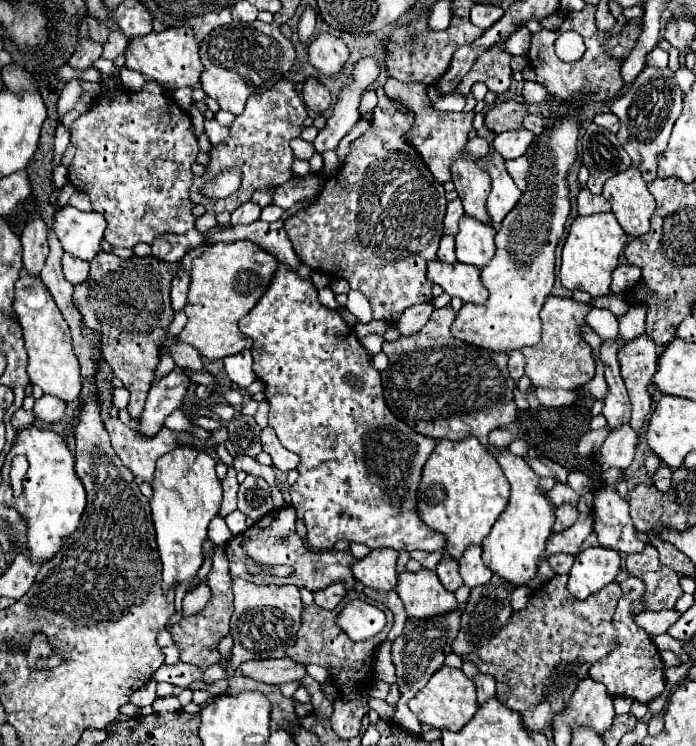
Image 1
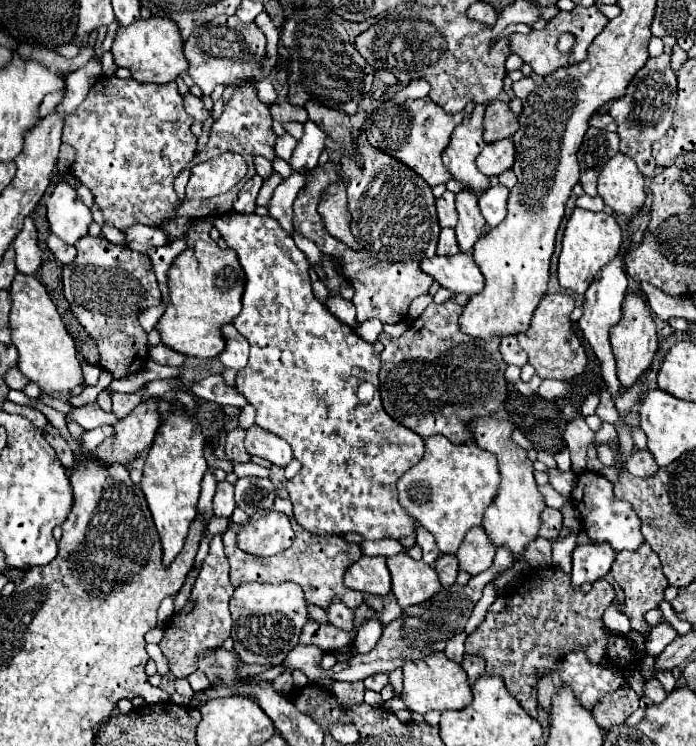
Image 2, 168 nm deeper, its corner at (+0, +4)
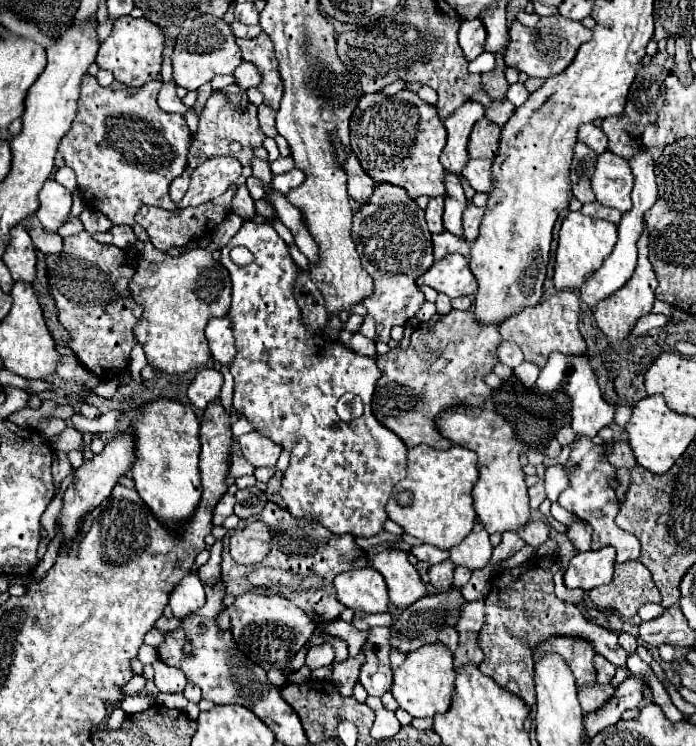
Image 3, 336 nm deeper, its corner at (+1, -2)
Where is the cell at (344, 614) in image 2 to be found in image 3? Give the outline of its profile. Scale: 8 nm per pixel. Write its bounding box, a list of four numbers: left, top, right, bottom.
[360,627,392,697]

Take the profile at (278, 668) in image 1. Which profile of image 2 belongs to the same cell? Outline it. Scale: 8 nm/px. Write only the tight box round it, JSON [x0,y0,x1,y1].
[285,645,327,681]

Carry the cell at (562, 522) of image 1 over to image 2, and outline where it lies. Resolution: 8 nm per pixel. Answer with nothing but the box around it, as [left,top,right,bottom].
[539,507,561,539]

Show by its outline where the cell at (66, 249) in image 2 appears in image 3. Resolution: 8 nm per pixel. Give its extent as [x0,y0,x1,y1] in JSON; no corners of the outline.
[30,215,64,255]

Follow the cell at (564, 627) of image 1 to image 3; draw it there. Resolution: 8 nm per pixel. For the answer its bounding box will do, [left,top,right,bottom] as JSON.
[478,557,628,709]

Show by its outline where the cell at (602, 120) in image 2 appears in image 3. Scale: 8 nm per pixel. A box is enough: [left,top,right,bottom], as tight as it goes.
[578,125,608,153]

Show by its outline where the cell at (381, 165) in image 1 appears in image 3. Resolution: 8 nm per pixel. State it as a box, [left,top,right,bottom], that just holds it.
[352,183,434,341]

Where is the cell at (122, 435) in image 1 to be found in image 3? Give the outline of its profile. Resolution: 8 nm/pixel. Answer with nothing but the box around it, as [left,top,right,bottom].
[52,427,86,453]

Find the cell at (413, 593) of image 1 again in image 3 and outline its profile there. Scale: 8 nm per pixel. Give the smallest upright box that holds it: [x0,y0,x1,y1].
[370,551,428,609]

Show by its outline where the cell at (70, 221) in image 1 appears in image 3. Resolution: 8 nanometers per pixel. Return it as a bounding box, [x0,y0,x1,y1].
[36,179,72,233]

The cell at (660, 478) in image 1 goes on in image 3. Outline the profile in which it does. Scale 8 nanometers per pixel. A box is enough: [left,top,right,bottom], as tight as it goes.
[608,441,636,469]

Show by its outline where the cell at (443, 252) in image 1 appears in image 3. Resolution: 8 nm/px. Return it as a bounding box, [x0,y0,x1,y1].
[432,231,470,261]

